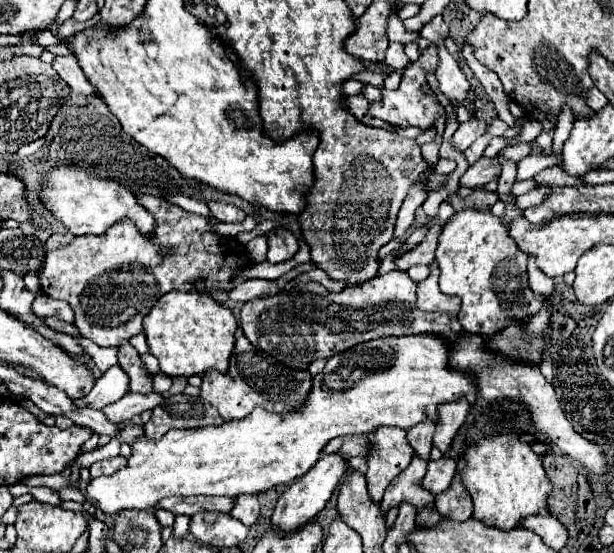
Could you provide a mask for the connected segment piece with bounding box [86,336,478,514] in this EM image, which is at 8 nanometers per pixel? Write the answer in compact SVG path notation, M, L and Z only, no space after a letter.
M402 336L402 338L378 338L374 342L364 342L362 346L354 346L354 350L346 350L346 354L338 354L338 358L328 358L326 362L326 368L316 374L312 378L312 390L310 394L306 396L304 404L298 408L298 410L292 410L292 412L282 412L282 414L274 414L274 412L266 412L264 408L256 408L254 412L250 412L244 420L230 420L230 422L224 422L220 426L204 426L204 428L196 428L196 430L170 430L164 438L160 440L148 440L148 438L140 438L132 444L132 456L128 460L128 466L118 470L116 474L112 476L98 476L90 482L90 486L86 488L86 498L92 500L94 504L98 504L98 508L106 514L118 514L122 510L130 510L130 508L136 508L136 510L146 510L146 508L152 508L156 502L160 502L162 498L168 498L168 496L238 496L238 494L260 494L260 492L266 492L278 484L290 484L292 480L304 476L318 460L320 460L320 452L324 448L326 442L330 442L332 438L338 438L338 436L346 436L346 434L364 434L364 432L374 432L382 426L396 426L396 428L404 428L404 430L410 430L412 426L416 426L418 422L422 422L422 418L438 418L436 414L436 406L442 404L442 402L452 402L454 398L468 398L472 404L476 400L476 392L478 388L474 386L474 380L462 372L454 372L450 370L448 366L448 346L444 340L440 338L434 338L434 336Z

